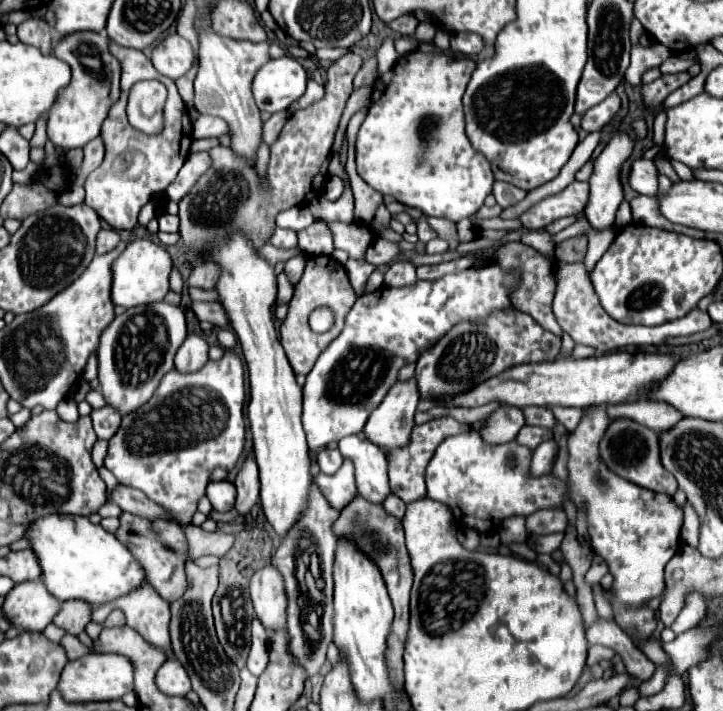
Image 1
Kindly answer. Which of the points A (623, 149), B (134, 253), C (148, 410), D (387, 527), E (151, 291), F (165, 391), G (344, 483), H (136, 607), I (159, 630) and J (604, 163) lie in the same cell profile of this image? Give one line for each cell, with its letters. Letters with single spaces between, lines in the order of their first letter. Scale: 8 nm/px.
A J
B E
C F
D
G
H I

